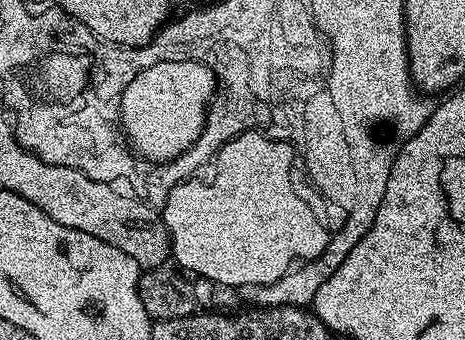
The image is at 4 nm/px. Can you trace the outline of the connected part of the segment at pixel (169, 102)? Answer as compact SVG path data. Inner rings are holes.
M179 60L176 68L178 78L168 70L168 64L148 68L148 72L144 72L144 76L128 88L128 96L124 96L124 124L128 124L128 136L132 136L131 151L144 152L144 159L152 156L152 166L166 165L195 146L195 140L202 134L206 122L208 104L217 89L216 76L209 68L200 68L199 62L191 64L189 60Z

